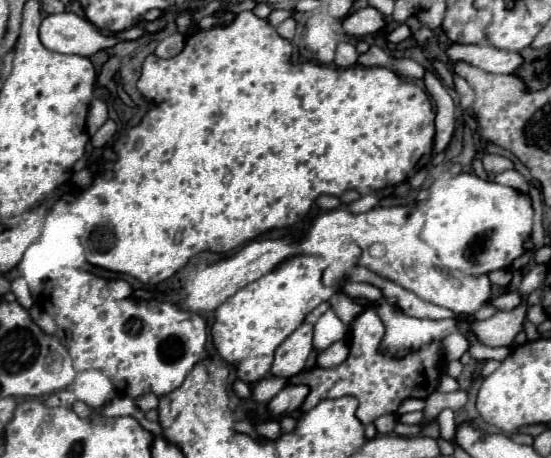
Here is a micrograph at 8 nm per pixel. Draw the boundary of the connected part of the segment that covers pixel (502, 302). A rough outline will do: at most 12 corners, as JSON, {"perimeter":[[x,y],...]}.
{"perimeter":[[507,292],[491,302],[497,310],[511,310],[521,304],[517,292]]}

